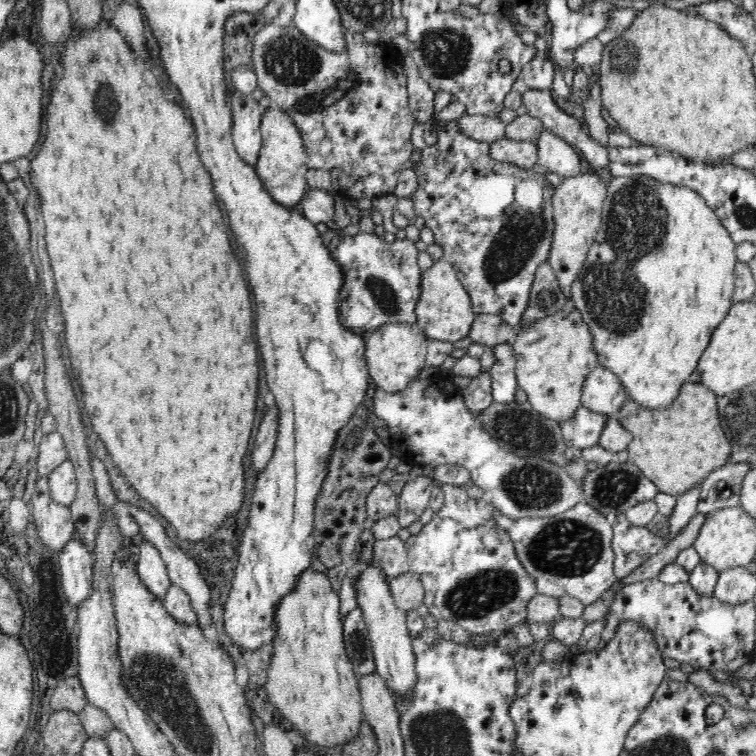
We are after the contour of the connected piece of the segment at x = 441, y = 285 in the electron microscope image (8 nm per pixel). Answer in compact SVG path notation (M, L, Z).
M444 258L434 261L433 266L422 273L421 279L421 297L414 312L417 314L416 323L418 326L422 326L427 338L453 343L468 337L475 312L469 294L462 286L462 281L458 279L450 262Z

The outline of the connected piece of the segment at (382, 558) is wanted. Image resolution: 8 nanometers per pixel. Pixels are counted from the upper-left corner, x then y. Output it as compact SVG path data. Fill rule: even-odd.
M398 536L374 542L373 563L383 570L387 578L408 572L406 544Z

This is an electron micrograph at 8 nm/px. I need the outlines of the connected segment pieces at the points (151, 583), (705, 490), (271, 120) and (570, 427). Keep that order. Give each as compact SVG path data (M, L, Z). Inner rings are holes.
M142 542L136 549L137 573L146 588L160 598L164 598L172 583L159 550L153 544Z
M728 462L710 472L701 484L697 513L708 516L722 510L723 507L739 505L742 480L746 478L748 470L752 470L752 462Z
M275 105L264 110L261 119L262 144L259 150L259 157L255 163L255 171L263 182L264 188L270 193L270 196L280 205L292 208L302 200L307 189L306 172L309 171L307 165L307 152L301 139L300 131L296 124L290 119L290 115L286 114L282 109Z
M580 403L571 419L559 423L560 434L567 447L580 450L590 448L598 445L607 418L608 416L590 411Z

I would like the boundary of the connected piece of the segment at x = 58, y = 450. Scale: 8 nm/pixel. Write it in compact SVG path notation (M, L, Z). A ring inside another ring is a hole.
M58 432L43 434L39 442L36 470L39 477L49 477L56 467L60 467L69 458L64 439Z

